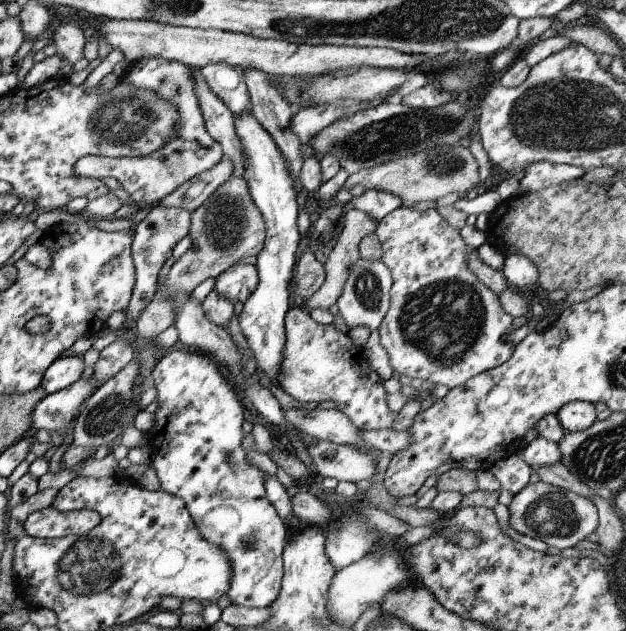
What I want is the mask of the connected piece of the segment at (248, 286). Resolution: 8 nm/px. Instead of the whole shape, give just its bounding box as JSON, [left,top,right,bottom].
[213,263,259,305]

